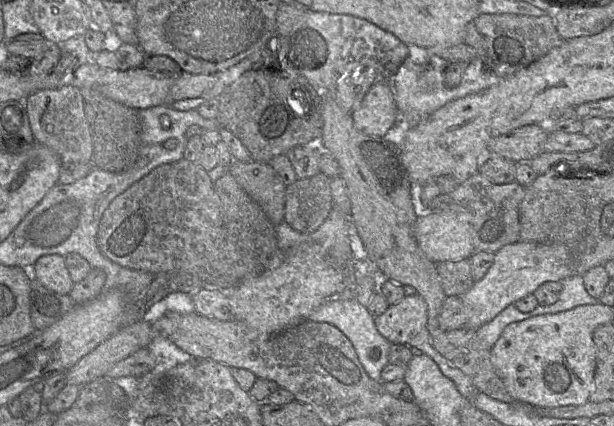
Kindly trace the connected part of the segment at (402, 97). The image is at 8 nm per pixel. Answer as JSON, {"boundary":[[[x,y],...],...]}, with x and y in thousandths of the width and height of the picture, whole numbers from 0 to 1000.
{"boundary":[[[713,131],[700,134],[697,148],[681,153],[664,134],[632,190],[637,202],[645,249],[653,270],[666,286],[668,298],[684,289],[726,242],[754,230],[765,221],[777,221],[792,211],[805,192],[805,174],[788,157],[788,174],[769,195],[749,195],[743,207],[725,202],[725,162],[733,148]]]}

